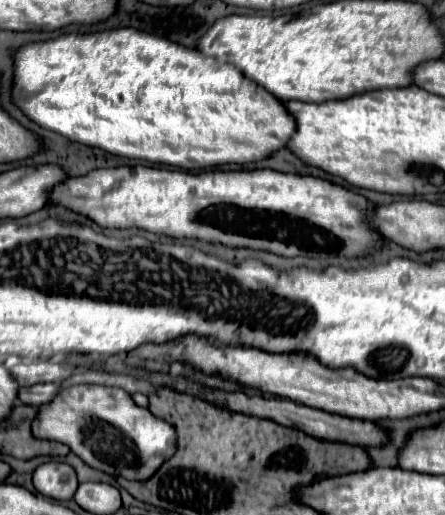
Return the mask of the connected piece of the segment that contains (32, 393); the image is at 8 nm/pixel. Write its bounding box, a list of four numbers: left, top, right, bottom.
[17,384,59,406]

